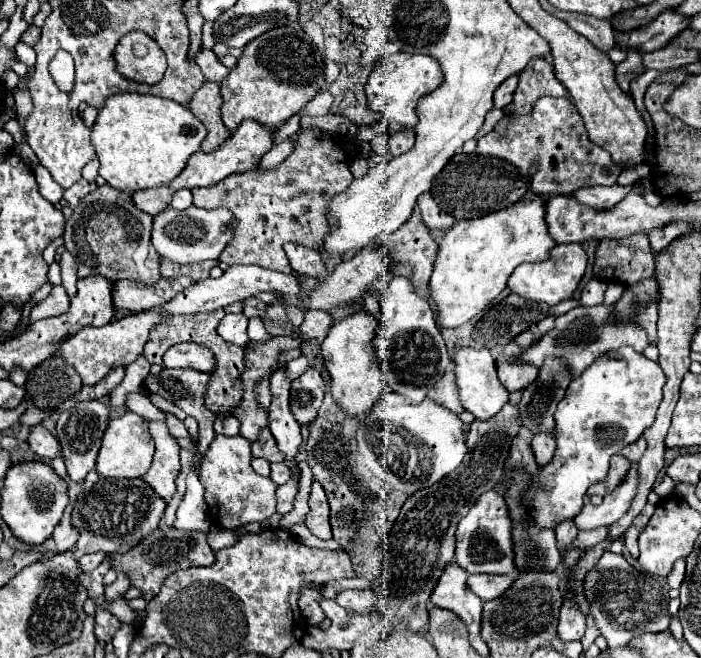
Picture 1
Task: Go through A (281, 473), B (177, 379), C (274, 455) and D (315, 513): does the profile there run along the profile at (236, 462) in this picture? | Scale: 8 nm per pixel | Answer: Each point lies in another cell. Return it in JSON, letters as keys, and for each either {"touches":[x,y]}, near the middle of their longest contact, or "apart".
{"A":{"touches":[273,481]},"B":{"touches":[209,444]},"C":{"touches":[250,449]},"D":"apart"}

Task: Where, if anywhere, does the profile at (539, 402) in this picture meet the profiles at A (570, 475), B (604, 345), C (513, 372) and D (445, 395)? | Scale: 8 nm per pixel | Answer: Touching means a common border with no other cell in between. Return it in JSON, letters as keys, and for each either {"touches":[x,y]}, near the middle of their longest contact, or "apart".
{"A":{"touches":[559,402]},"B":{"touches":[559,360]},"C":{"touches":[533,381]},"D":"apart"}

